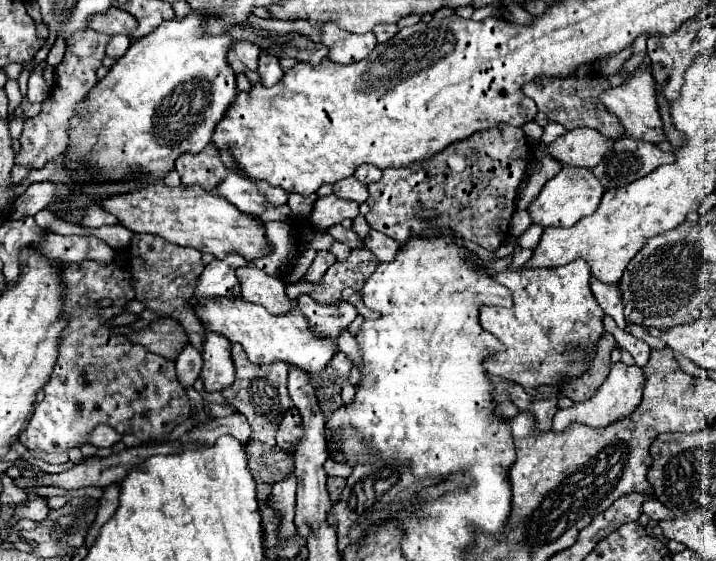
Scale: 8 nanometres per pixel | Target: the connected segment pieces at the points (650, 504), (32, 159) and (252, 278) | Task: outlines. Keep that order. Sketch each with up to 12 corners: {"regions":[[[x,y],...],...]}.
{"regions":[[[647,501],[643,513],[649,519],[673,519],[673,515],[661,501]],[[75,31],[17,165],[41,169],[67,149],[75,105],[97,83],[109,35]],[[255,265],[237,269],[245,301],[291,313],[285,283]]]}

